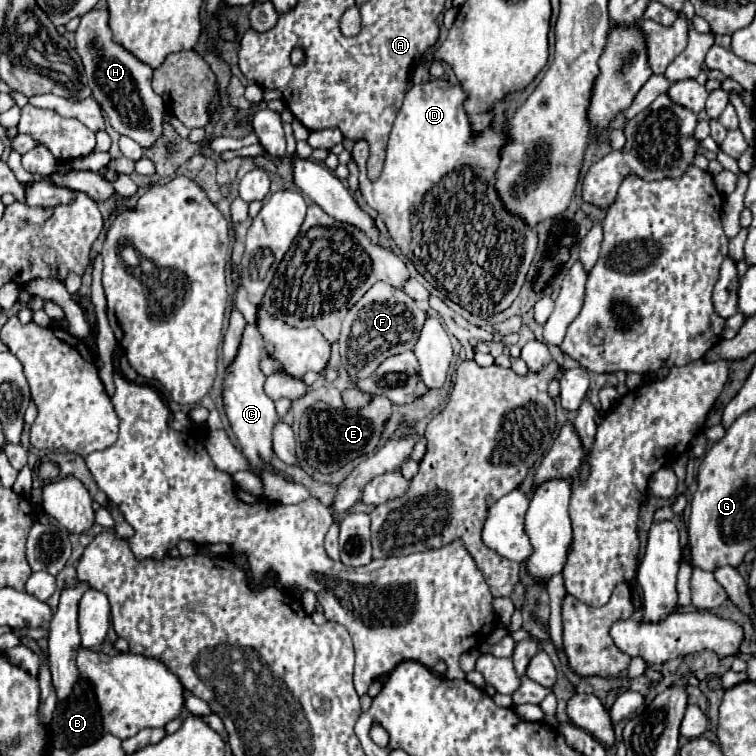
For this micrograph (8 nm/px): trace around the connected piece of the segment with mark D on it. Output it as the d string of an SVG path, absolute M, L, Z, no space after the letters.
M442 79L410 85L392 125L384 169L376 183L368 181L368 143L356 141L354 145L352 157L360 169L362 197L384 219L390 237L408 259L412 259L412 215L416 215L416 207L424 203L424 195L428 195L440 179L448 179L448 175L452 175L452 171L460 171L460 167L472 167L476 175L484 175L488 183L494 183L500 147L506 137L504 133L494 133L492 129L486 129L482 135L474 137L462 101L462 87Z

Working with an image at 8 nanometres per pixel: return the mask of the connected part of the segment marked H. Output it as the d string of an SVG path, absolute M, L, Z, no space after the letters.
M92 9L82 17L76 29L76 51L82 57L92 97L108 113L112 127L120 135L132 137L140 147L150 147L162 135L164 101L150 87L152 69L112 41L106 9Z

